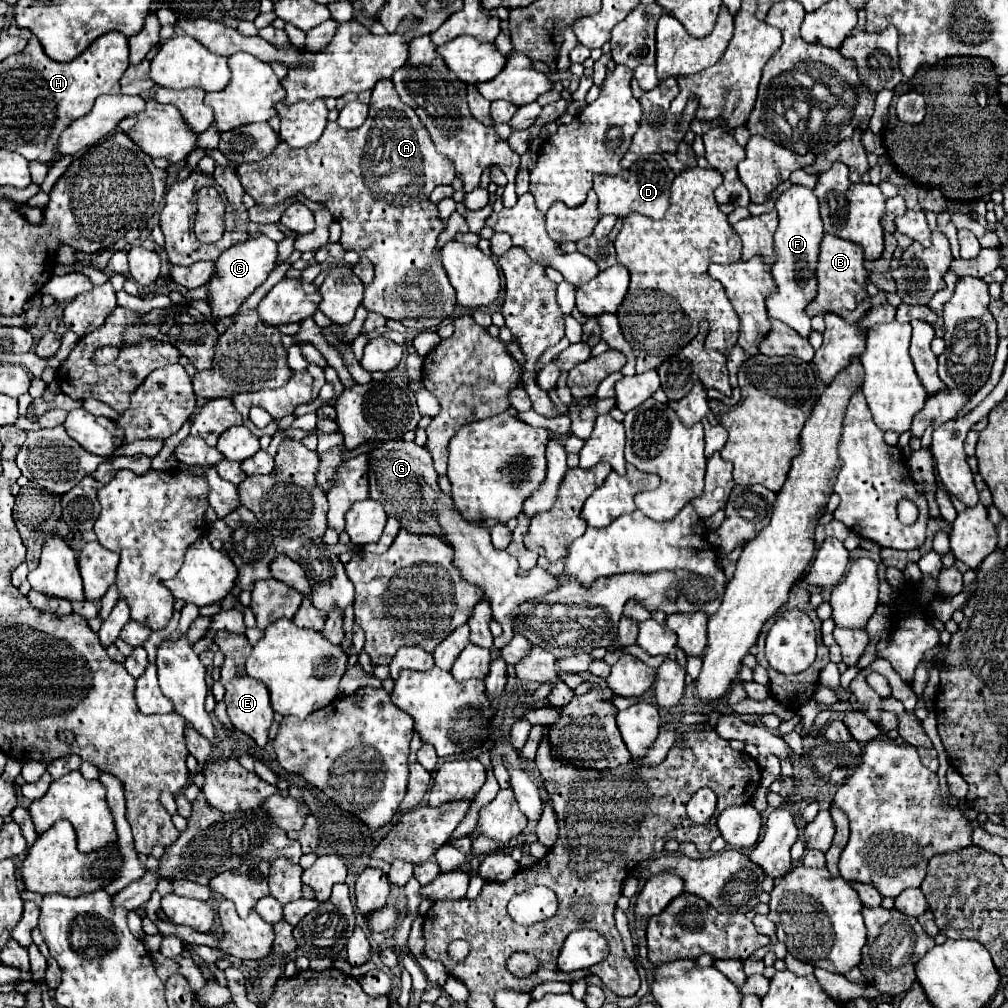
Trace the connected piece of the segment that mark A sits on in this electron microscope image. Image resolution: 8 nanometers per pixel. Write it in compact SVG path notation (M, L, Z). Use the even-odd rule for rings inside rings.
M391 79L375 85L369 117L359 129L345 131L335 121L329 121L315 145L293 149L281 141L263 161L239 165L237 175L245 191L261 207L277 207L303 193L331 211L343 229L343 249L357 251L359 257L367 257L375 267L375 279L365 285L363 307L367 311L397 321L451 317L457 303L455 289L439 257L433 257L437 237L445 225L429 195L437 185L453 183L455 165L437 153L425 125L395 93ZM409 279L419 279L419 291L417 297L413 295L405 301L403 293L411 283ZM415 303L419 317L415 315Z

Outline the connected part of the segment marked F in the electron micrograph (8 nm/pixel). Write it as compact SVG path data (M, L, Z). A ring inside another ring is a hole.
M791 185L791 189L783 191L775 205L779 213L779 227L775 231L775 251L777 263L771 267L771 275L777 283L777 293L767 297L769 317L775 317L795 329L801 337L809 339L811 335L811 317L805 313L807 303L817 295L817 279L815 265L819 255L819 243L823 239L823 223L819 217L819 201L813 189L805 185Z

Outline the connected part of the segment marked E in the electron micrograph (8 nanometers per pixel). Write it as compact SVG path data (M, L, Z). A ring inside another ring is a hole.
M219 631L215 643L225 653L225 663L223 663L220 671L220 682L225 687L227 715L229 715L235 729L247 733L249 737L255 739L257 745L265 747L267 741L269 741L267 733L269 733L269 727L273 723L273 709L271 709L271 703L269 703L267 687L261 685L259 681L251 679L245 673L245 661L251 655L251 643L247 641L245 635L237 635L237 633L229 633L229 631Z

